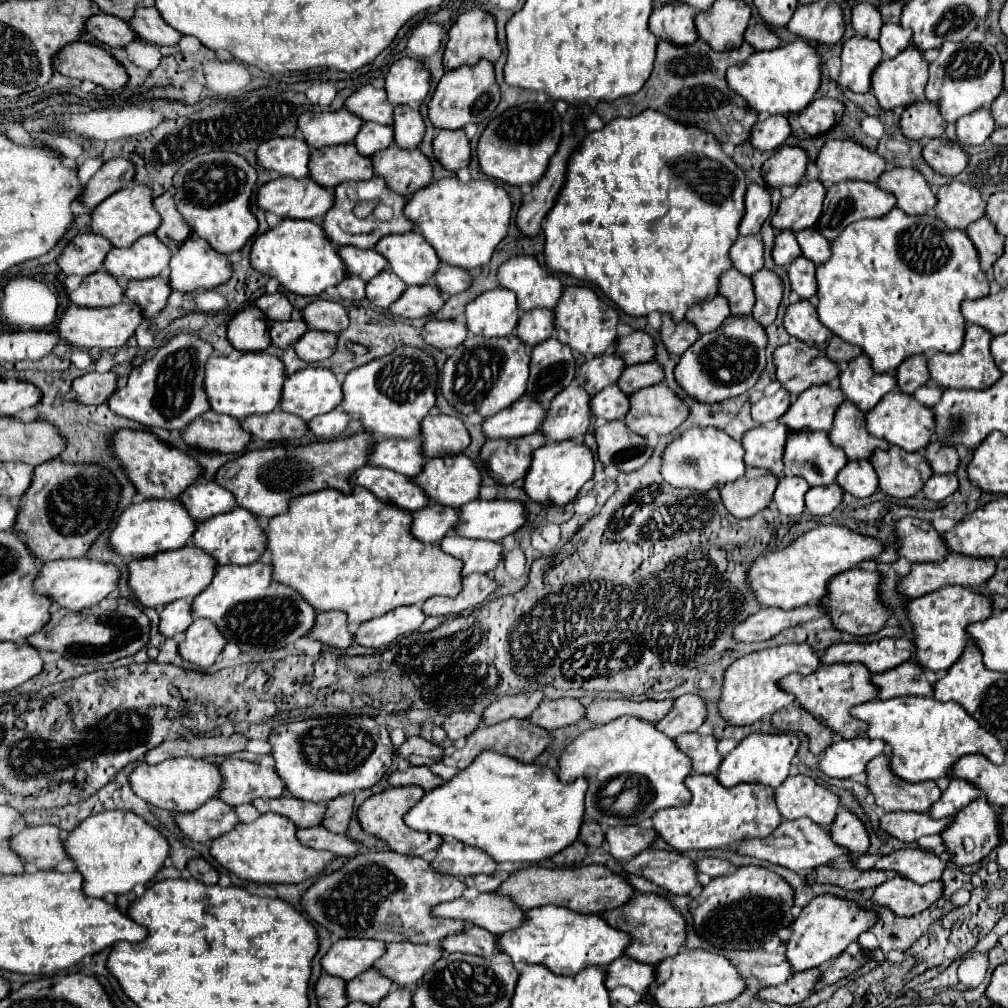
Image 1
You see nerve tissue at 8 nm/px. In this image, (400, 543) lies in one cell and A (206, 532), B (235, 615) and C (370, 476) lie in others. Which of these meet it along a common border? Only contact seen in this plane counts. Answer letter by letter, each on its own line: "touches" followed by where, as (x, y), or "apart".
A: touches (266, 538)
B: touches (291, 587)
C: touches (382, 499)

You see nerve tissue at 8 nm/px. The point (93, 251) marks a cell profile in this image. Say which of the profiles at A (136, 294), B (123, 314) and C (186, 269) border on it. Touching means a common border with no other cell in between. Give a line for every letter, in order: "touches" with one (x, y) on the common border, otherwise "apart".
A: apart
B: apart
C: apart

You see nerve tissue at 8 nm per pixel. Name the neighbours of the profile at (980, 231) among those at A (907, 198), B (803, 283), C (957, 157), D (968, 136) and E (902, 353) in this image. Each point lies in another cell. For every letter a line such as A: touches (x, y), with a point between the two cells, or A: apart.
A: apart
B: apart
C: apart
D: apart
E: touches (977, 251)

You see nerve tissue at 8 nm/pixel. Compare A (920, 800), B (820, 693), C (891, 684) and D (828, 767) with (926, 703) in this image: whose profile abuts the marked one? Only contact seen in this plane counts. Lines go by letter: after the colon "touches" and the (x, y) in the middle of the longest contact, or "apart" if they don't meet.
A: touches (901, 778)
B: touches (857, 717)
C: touches (903, 696)
D: touches (877, 739)

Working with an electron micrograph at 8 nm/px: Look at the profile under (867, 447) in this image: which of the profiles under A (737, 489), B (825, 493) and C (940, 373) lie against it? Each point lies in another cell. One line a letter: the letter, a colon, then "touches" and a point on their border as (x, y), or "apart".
A: apart
B: apart
C: apart

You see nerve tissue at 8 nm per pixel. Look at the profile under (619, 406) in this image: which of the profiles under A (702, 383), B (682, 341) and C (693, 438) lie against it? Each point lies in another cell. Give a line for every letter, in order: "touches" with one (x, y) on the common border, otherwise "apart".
A: apart
B: apart
C: apart

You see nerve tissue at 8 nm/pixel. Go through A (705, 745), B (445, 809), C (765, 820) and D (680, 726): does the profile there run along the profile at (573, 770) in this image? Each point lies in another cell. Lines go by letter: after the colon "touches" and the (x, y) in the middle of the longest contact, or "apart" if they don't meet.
A: touches (684, 754)
B: touches (571, 782)
C: touches (683, 804)
D: touches (662, 732)

